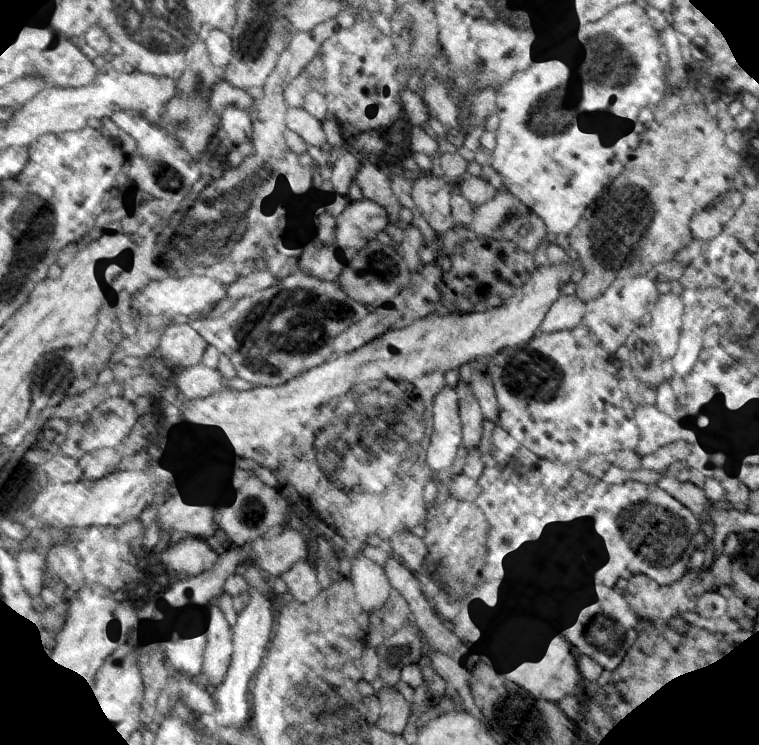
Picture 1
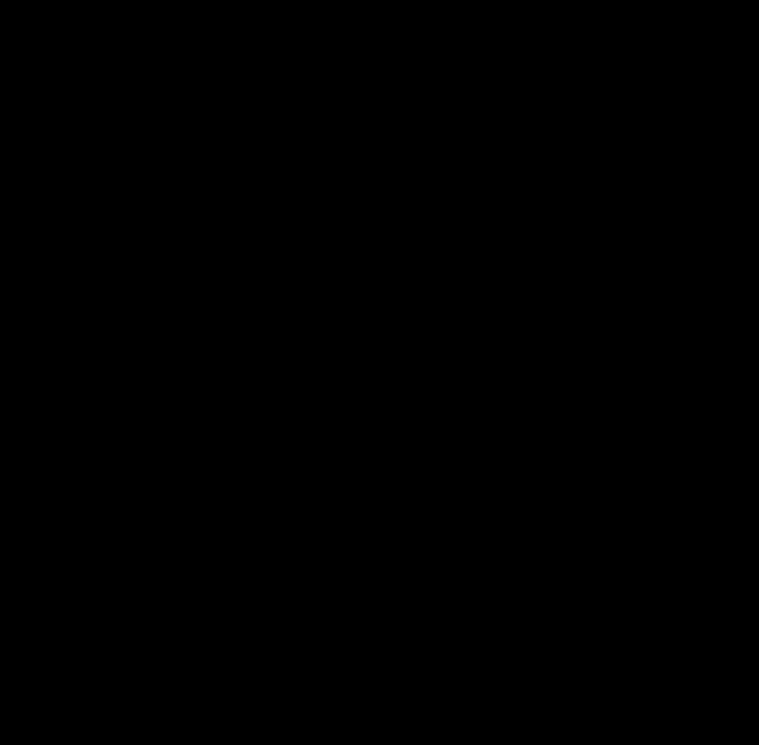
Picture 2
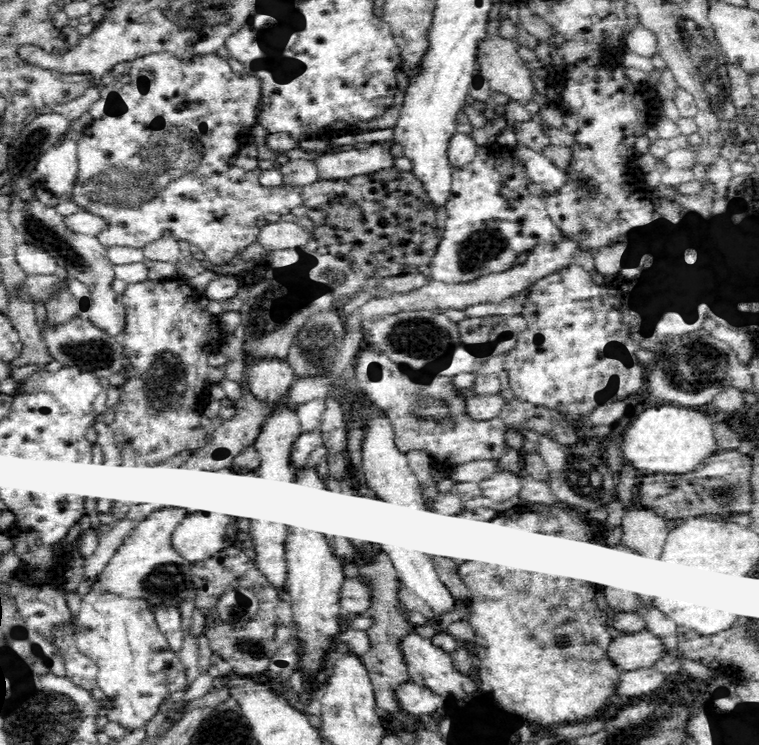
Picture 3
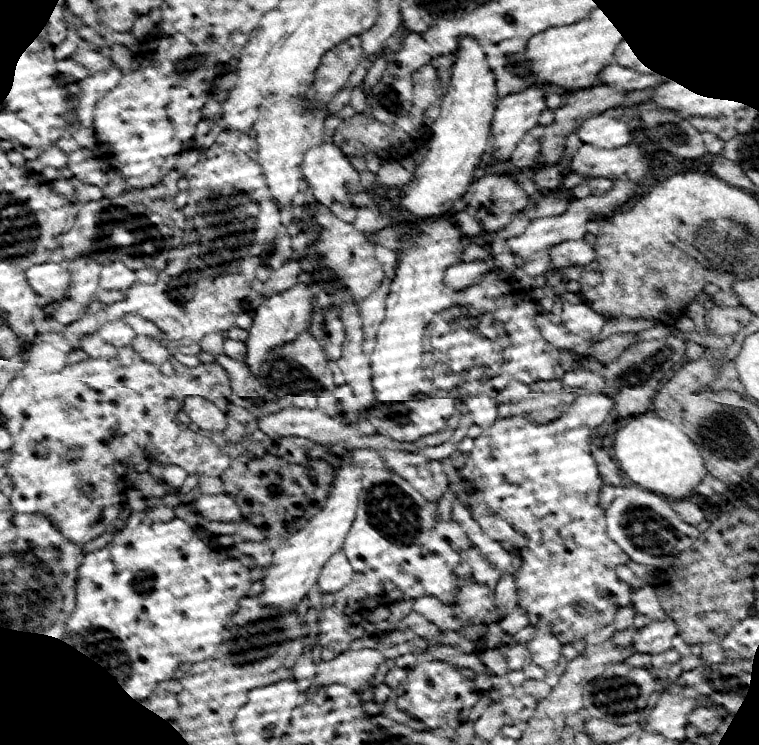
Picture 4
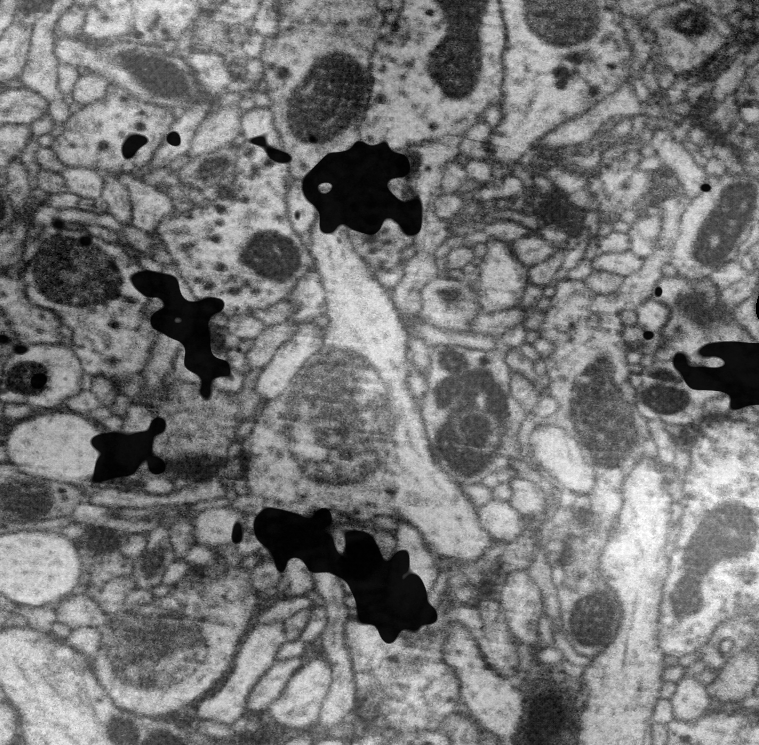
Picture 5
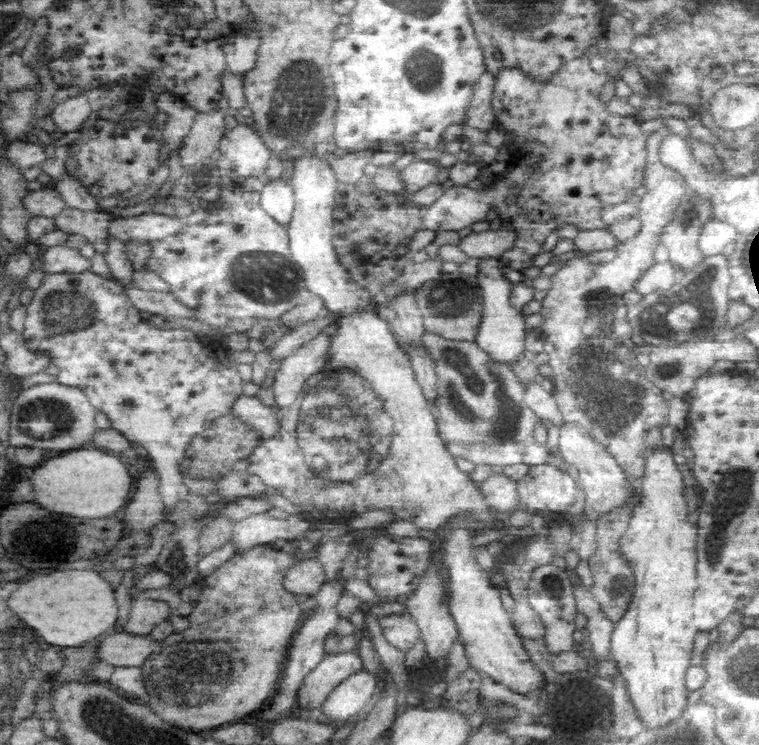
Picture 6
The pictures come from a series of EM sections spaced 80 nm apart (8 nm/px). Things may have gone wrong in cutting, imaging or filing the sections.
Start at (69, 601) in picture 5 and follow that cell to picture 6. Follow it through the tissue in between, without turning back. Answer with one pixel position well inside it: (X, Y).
(123, 650)

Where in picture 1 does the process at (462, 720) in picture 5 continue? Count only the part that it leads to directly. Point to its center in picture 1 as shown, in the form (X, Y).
(31, 565)

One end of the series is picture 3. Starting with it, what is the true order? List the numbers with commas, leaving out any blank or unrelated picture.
3, 4, 6, 1, 5

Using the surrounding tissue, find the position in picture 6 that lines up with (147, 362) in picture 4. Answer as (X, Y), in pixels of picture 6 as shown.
(586, 232)

